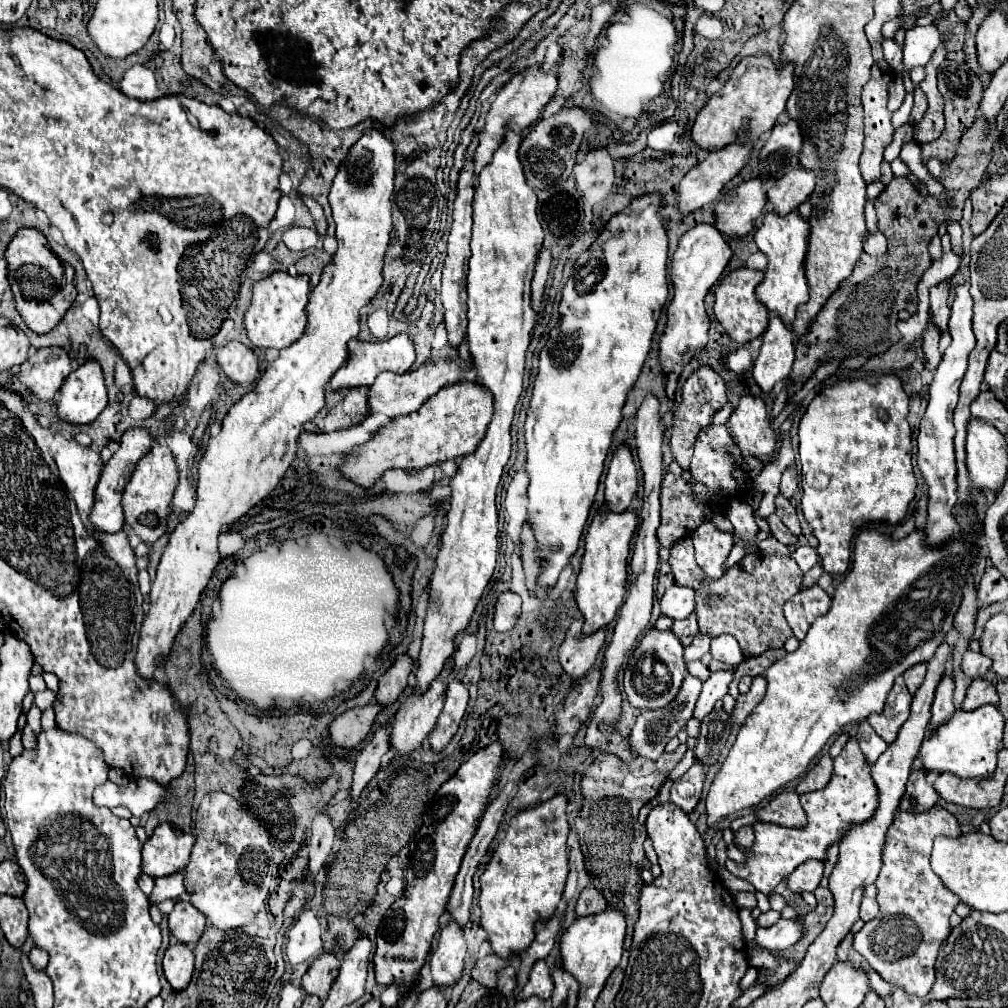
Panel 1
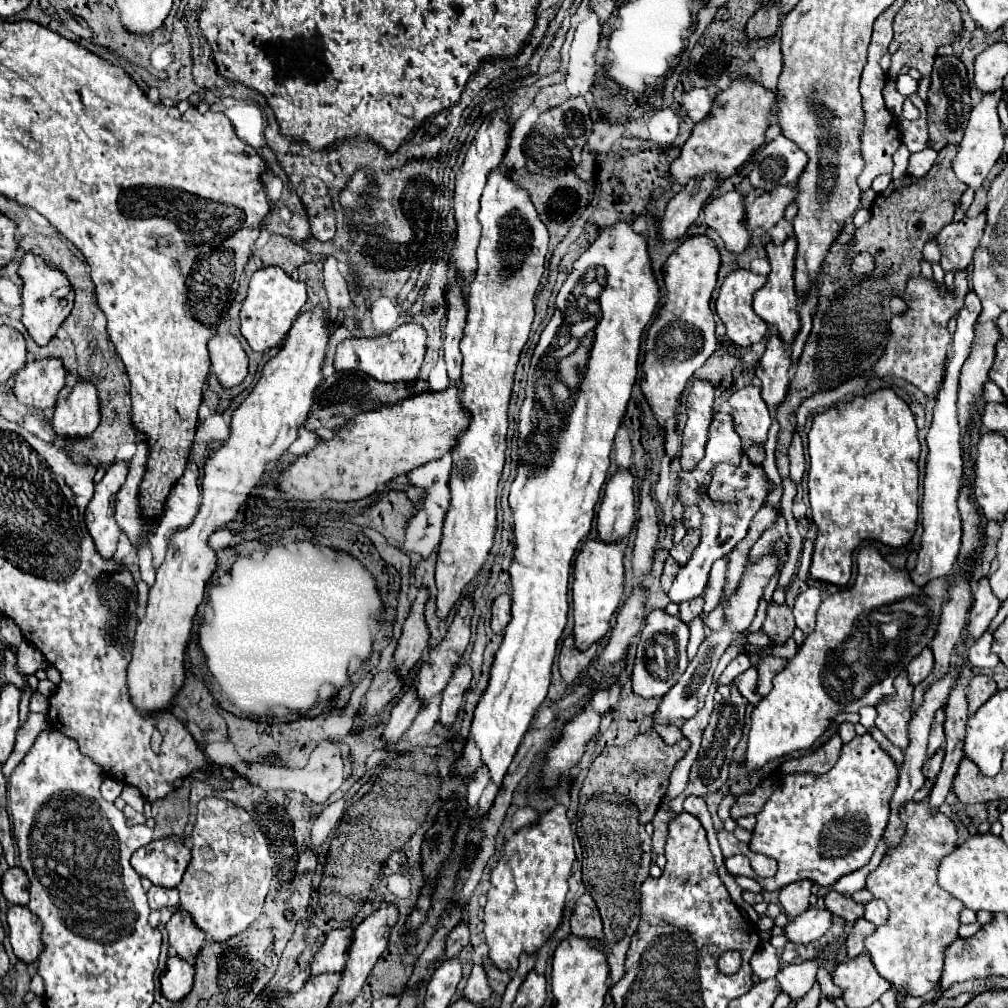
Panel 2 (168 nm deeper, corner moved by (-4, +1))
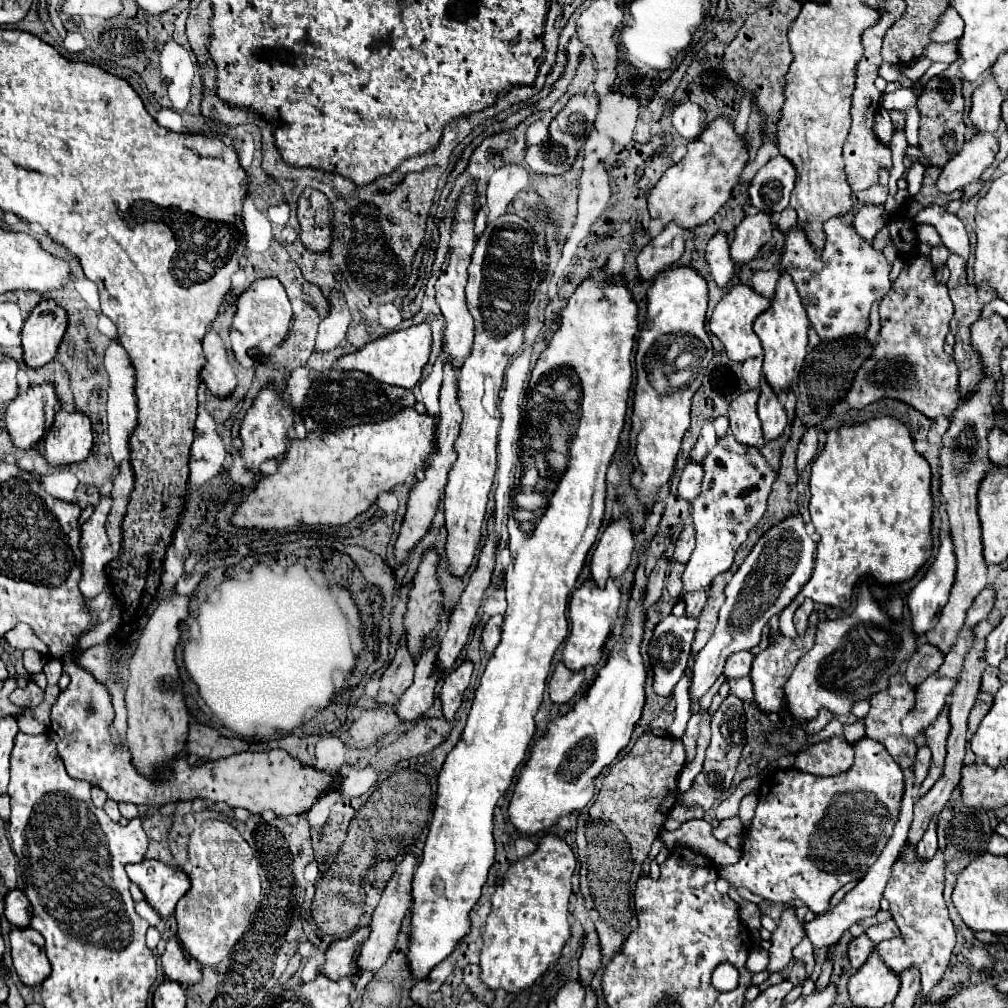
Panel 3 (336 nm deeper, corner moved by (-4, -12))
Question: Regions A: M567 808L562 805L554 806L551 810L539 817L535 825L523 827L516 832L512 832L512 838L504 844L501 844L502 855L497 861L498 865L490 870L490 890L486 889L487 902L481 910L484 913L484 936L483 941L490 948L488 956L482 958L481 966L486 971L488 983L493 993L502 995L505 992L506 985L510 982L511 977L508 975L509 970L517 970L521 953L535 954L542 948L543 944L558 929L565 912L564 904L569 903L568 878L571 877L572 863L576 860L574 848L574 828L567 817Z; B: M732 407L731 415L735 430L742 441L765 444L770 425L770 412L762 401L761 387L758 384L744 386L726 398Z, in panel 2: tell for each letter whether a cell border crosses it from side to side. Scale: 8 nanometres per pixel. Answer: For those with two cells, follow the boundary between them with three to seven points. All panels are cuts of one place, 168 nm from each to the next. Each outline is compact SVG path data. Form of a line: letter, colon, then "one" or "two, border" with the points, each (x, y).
A: two, border (488, 955), (489, 959), (499, 969), (506, 971)
B: one

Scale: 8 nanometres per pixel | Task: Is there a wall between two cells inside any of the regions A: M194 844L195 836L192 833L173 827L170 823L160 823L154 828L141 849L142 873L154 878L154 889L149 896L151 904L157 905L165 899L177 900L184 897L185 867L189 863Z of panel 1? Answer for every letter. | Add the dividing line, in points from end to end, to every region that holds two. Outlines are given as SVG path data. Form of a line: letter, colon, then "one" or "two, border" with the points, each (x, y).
A: two, border (184, 870), (176, 870), (170, 874), (154, 878)

